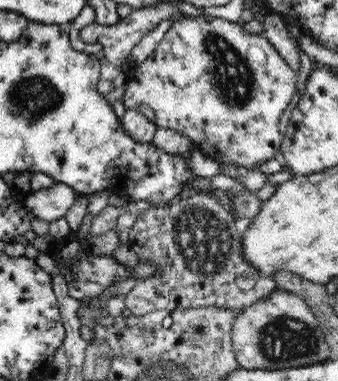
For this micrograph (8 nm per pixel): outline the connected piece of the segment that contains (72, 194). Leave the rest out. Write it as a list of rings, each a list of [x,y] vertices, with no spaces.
[[[55,181],[46,189],[25,193],[25,205],[35,218],[56,221],[65,217],[68,209],[76,203],[76,193],[69,185]]]

